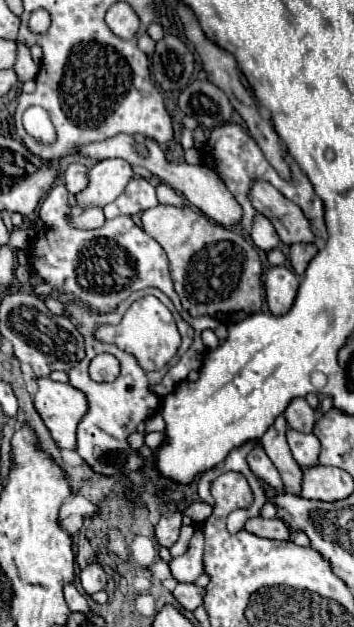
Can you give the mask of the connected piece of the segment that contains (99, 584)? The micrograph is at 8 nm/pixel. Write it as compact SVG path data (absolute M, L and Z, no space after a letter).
M90 563L88 567L84 567L84 569L80 571L80 581L82 581L84 591L86 591L88 595L92 595L92 593L96 593L96 591L100 591L100 589L106 587L108 575L106 575L106 571L102 569L102 565Z

